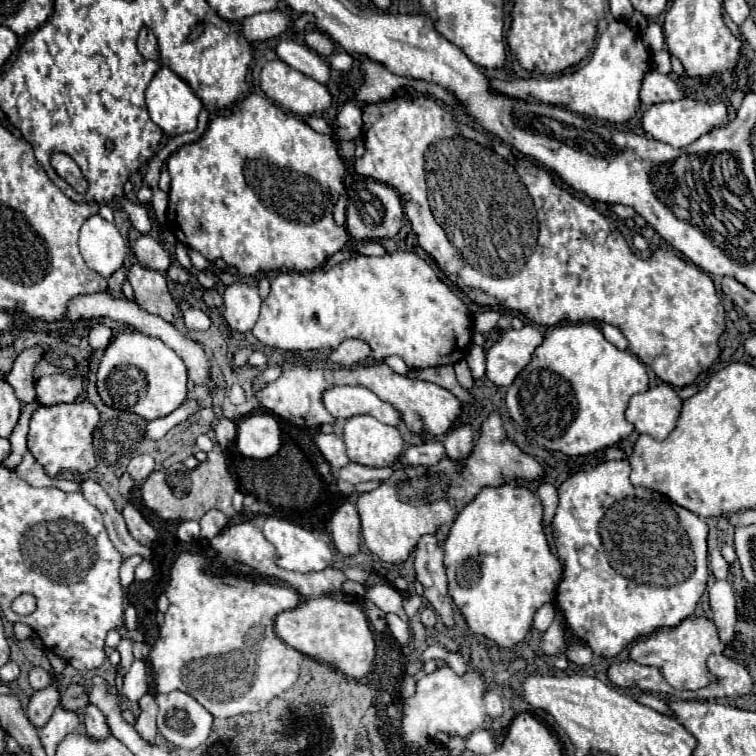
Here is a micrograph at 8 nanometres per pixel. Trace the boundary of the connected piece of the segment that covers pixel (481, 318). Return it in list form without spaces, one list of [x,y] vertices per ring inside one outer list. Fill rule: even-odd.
[[[485,311],[485,313],[479,313],[479,315],[475,315],[473,327],[475,327],[479,333],[489,333],[491,329],[495,329],[495,323],[499,321],[499,317],[501,317],[499,311]]]

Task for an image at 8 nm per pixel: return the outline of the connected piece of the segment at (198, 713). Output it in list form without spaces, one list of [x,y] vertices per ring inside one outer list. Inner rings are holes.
[[[171,691],[157,695],[157,705],[157,729],[169,743],[181,749],[195,749],[205,743],[213,727],[213,715],[195,697]]]

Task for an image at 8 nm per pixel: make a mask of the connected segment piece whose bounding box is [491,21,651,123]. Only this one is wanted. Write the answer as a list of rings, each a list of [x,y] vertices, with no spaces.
[[[611,21],[609,27],[597,37],[597,45],[593,49],[591,59],[579,71],[571,75],[559,75],[551,79],[491,79],[493,89],[497,93],[515,97],[515,99],[529,99],[529,95],[537,101],[549,105],[563,105],[583,117],[597,117],[611,123],[625,123],[629,121],[637,107],[639,107],[639,87],[645,73],[651,71],[651,55],[643,45],[643,39],[637,31],[633,31],[623,21]]]

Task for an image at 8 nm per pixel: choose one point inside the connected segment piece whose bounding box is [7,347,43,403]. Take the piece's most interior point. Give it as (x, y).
(21, 376)

